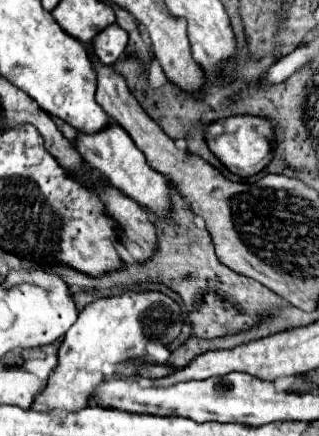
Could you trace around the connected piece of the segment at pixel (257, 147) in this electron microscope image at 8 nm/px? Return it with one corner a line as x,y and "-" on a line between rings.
225,117
205,127
205,141
211,153
223,163
223,167
239,177
251,177
257,175
267,165
267,161
271,161
273,127
267,119
261,117

